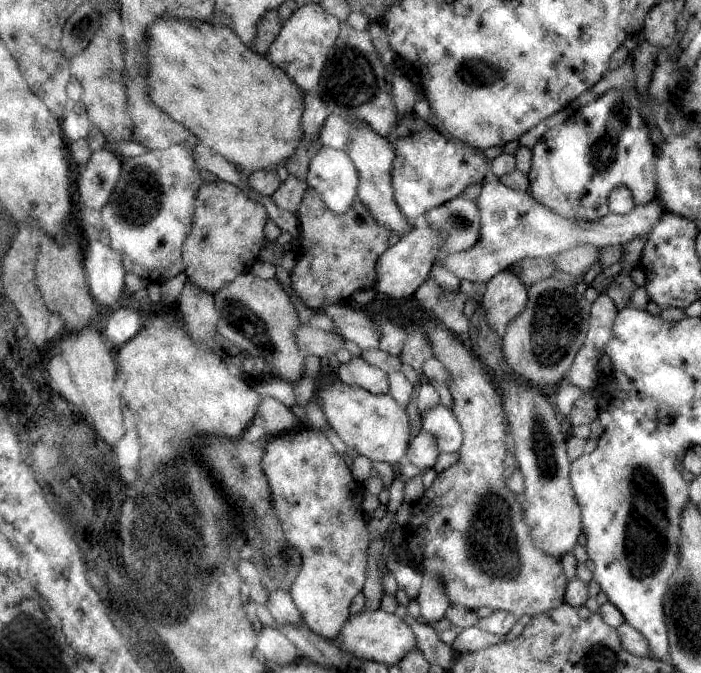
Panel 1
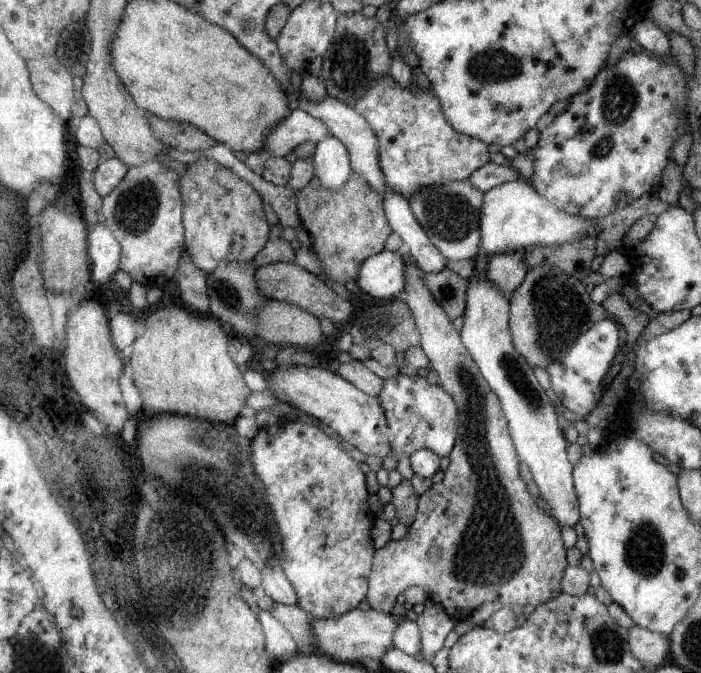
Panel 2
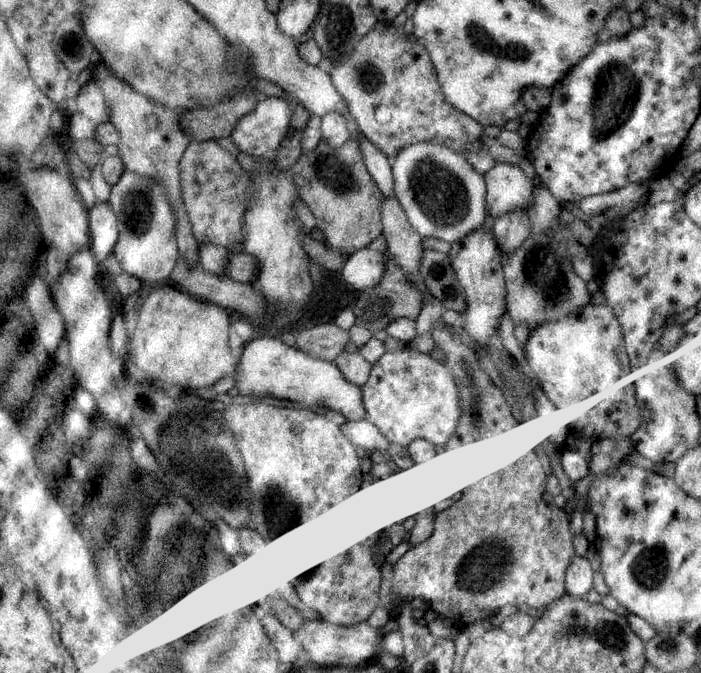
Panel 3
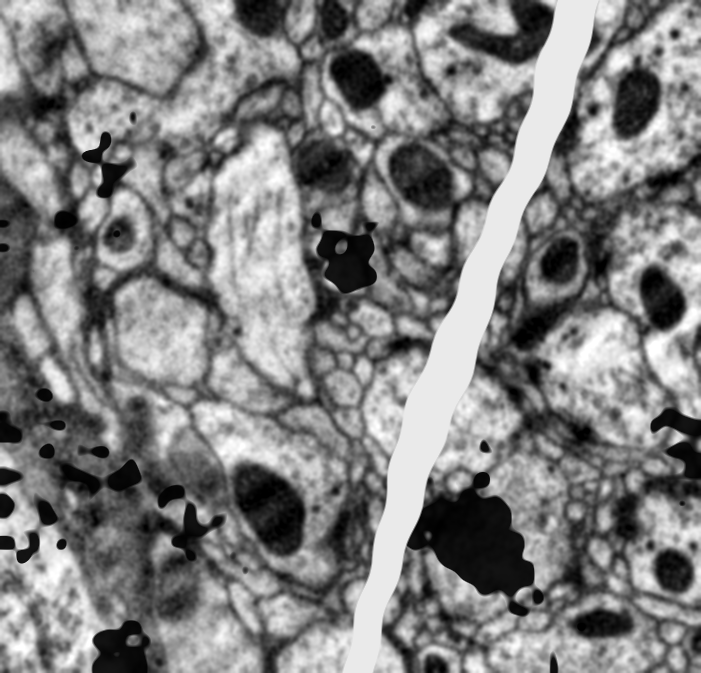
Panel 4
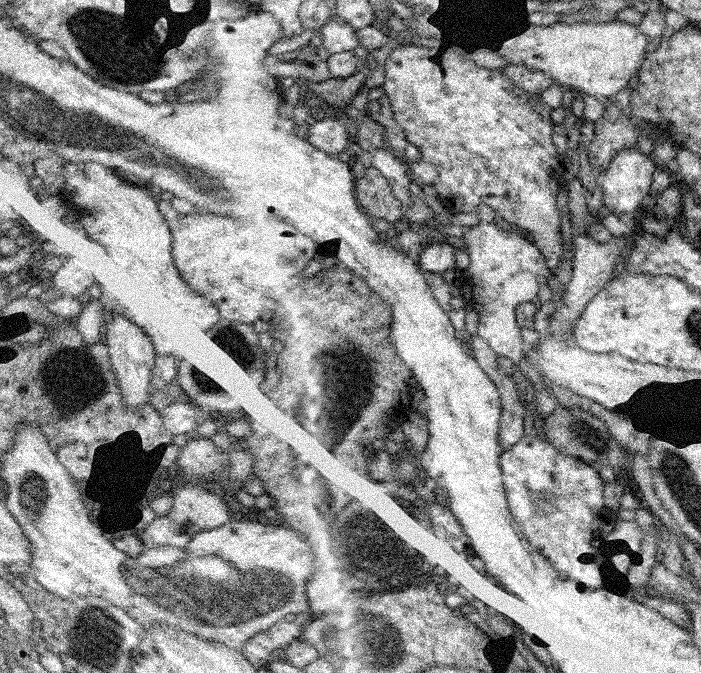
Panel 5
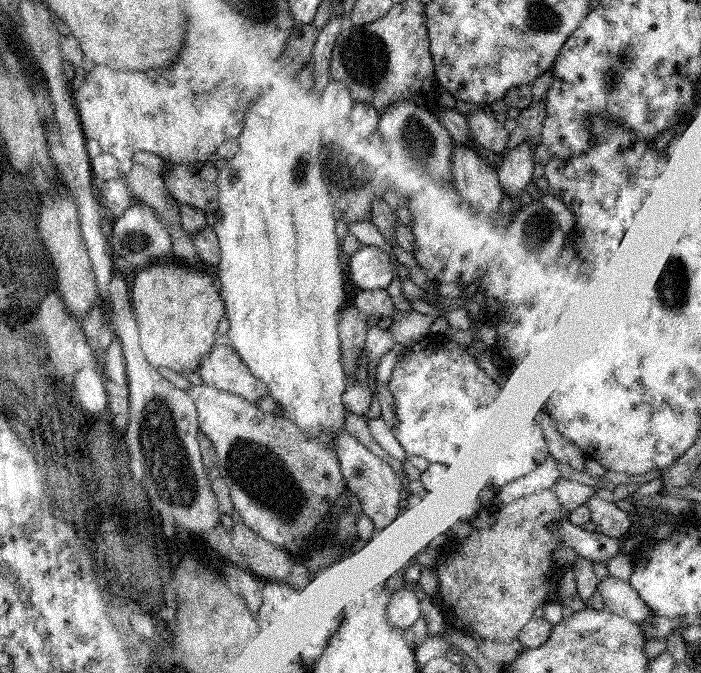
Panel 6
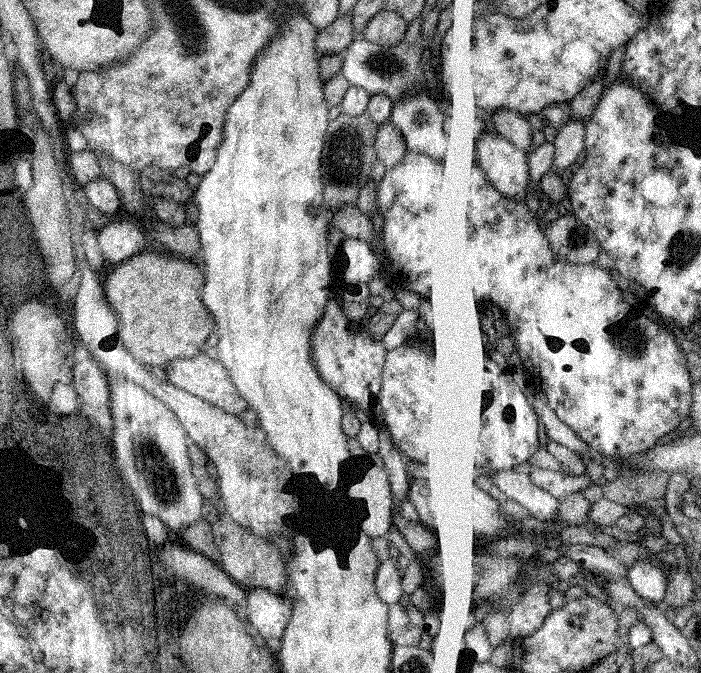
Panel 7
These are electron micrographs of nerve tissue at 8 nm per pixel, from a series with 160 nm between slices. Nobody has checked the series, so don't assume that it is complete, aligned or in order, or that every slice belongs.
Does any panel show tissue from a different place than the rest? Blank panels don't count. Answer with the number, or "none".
5

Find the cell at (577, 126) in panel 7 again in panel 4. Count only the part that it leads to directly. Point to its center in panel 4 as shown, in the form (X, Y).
(541, 210)

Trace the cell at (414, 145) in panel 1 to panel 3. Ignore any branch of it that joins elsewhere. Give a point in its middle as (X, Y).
(391, 84)

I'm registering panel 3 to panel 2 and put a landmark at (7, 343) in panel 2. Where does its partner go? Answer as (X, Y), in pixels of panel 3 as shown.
(3, 337)

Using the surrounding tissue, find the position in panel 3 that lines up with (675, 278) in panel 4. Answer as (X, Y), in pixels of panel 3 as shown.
(666, 269)

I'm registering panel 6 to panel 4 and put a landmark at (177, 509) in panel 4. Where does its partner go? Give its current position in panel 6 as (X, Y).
(186, 505)

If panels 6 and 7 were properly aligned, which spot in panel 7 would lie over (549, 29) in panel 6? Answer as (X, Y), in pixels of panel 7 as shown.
(590, 49)

